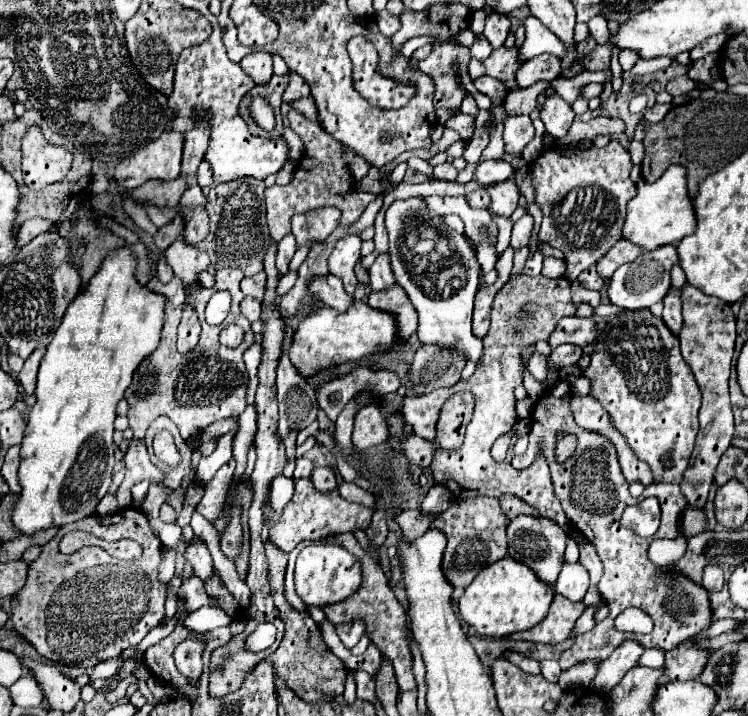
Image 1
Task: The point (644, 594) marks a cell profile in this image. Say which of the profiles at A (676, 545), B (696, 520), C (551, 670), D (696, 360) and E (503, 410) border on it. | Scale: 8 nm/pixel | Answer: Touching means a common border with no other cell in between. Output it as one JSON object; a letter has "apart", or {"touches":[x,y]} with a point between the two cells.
{"A":{"touches":[650,544]},"B":{"touches":[679,519]},"C":{"touches":[559,664]},"D":{"touches":[685,498]},"E":{"touches":[553,487]}}

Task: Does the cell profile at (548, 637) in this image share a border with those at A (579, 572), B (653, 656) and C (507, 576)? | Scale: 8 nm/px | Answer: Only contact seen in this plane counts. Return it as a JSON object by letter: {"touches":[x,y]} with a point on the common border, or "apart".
{"A":{"touches":[568,598]},"B":"apart","C":{"touches":[537,623]}}

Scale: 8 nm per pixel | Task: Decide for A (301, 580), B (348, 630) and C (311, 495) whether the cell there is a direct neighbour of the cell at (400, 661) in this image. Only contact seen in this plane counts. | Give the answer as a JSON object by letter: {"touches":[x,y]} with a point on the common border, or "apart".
{"A":{"touches":[360,569]},"B":{"touches":[354,619]},"C":{"touches":[338,533]}}

